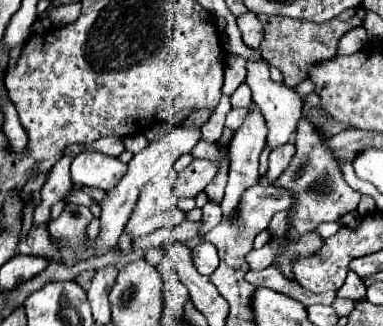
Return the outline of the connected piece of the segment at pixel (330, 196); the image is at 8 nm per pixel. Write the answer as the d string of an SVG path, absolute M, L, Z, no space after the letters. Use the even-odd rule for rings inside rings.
M301 119L299 125L297 125L295 147L297 147L297 153L295 153L293 161L283 171L283 175L275 181L275 185L285 185L285 187L297 189L297 197L301 197L301 201L297 201L297 205L291 209L293 211L293 229L287 235L283 235L283 237L291 239L291 245L275 261L275 263L281 265L281 269L285 269L285 273L289 273L289 277L293 277L291 275L291 259L293 257L297 257L297 255L313 255L319 249L321 237L315 235L315 227L321 221L335 221L341 213L355 211L357 203L361 199L361 193L353 191L345 183L337 161L333 159L333 155L325 147L325 143L323 143L321 135L317 133L317 129L313 125L309 125L305 119Z

